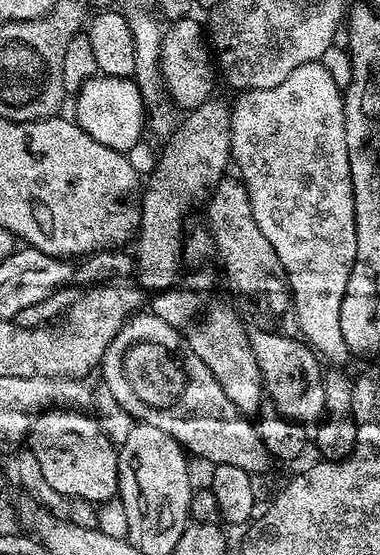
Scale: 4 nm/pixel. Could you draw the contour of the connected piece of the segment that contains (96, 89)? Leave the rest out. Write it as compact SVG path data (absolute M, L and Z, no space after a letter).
M97 76L86 80L80 90L75 91L76 114L74 121L86 132L86 136L94 136L98 144L106 144L106 148L132 152L146 134L146 111L144 101L132 78L106 78Z

